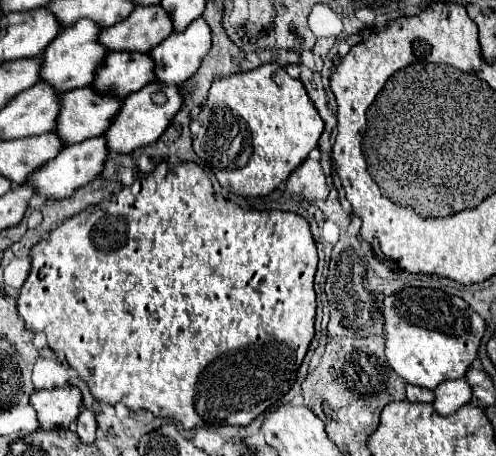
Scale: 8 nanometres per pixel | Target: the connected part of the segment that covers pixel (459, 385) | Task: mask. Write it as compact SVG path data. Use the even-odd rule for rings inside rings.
M466 379L442 381L438 385L438 389L434 389L434 393L436 393L436 397L434 397L432 405L440 415L450 415L450 413L458 411L472 397L472 391L470 391L470 385L466 383Z

